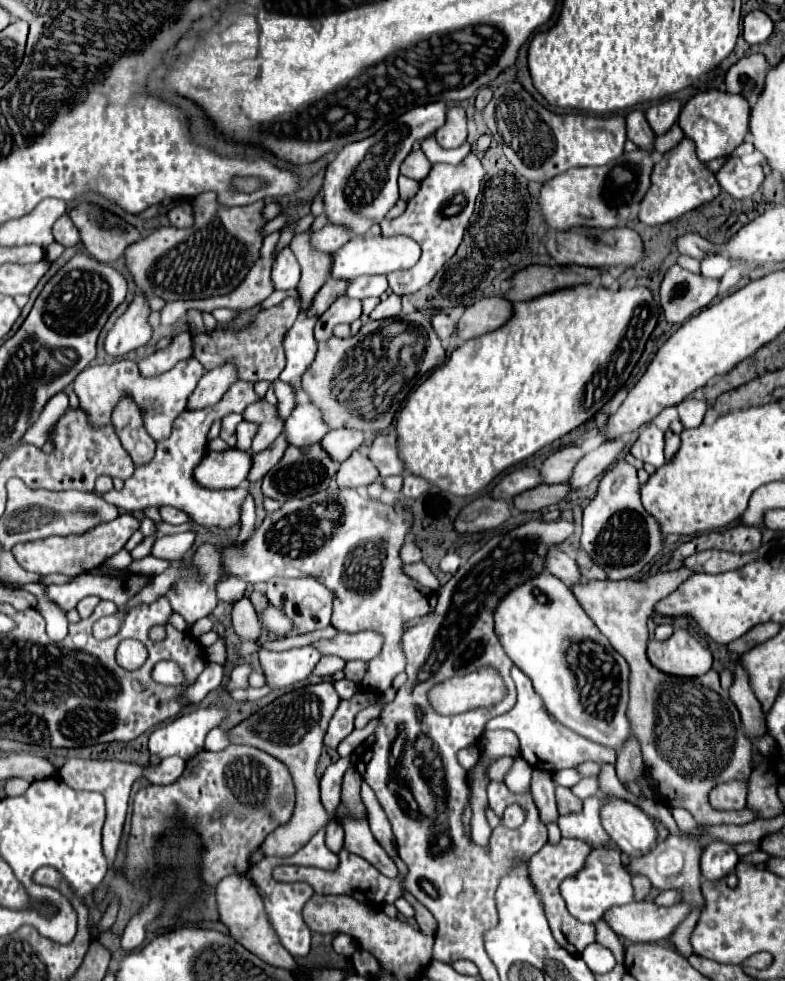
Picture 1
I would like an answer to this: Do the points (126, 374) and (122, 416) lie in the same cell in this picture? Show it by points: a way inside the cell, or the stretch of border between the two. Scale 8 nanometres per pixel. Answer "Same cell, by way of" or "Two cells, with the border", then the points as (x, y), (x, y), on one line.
Two cells, with the border (112, 424), (114, 408), (124, 399), (124, 396), (129, 396), (139, 408), (147, 433), (157, 442)

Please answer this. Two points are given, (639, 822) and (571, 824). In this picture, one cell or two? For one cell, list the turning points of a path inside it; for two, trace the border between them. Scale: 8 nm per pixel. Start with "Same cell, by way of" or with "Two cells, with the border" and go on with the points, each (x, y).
Two cells, with the border (602, 797), (604, 799), (604, 803), (603, 805), (601, 805), (600, 808), (601, 825), (603, 825), (603, 829), (609, 834), (610, 839)

